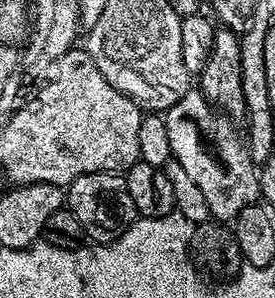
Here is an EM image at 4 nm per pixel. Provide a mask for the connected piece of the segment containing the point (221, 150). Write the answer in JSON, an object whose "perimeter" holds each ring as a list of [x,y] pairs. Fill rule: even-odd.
{"perimeter":[[[192,89],[164,112],[169,154],[180,161],[208,201],[211,216],[218,221],[233,221],[248,205],[259,202],[259,164],[254,163],[243,136],[234,128],[235,120],[222,114],[206,100],[201,90]]]}

